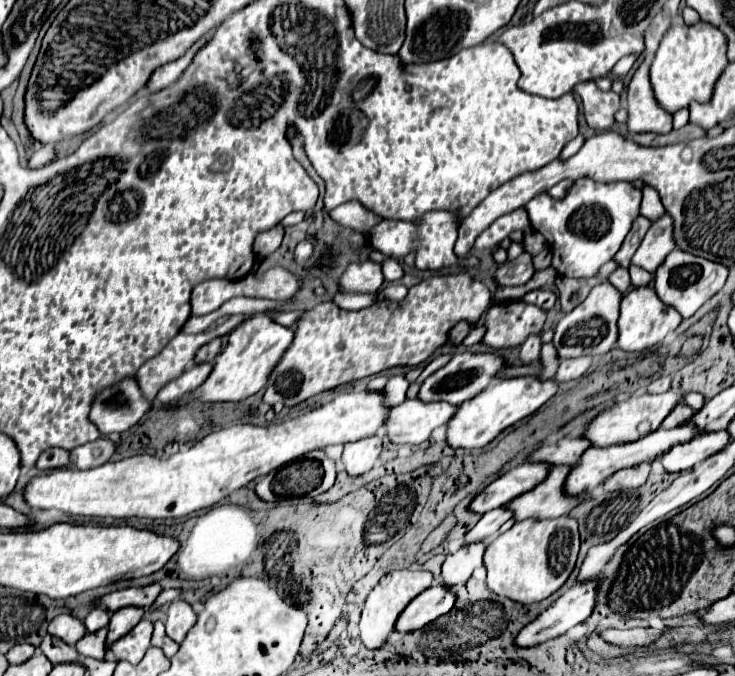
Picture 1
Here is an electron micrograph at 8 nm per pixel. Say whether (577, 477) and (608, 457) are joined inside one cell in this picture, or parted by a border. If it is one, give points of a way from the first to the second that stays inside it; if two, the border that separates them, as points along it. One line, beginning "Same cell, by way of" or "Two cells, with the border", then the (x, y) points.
Same cell, by way of (593, 463)

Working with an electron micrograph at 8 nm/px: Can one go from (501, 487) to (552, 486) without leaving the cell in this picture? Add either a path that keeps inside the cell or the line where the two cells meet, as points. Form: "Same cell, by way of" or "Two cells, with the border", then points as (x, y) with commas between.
Two cells, with the border (506, 505), (513, 499), (520, 497), (520, 494), (528, 493), (528, 490), (533, 490), (537, 485), (540, 485), (540, 482), (547, 478), (551, 467)

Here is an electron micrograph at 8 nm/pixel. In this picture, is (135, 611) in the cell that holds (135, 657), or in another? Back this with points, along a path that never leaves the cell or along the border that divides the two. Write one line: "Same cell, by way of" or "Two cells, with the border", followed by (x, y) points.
Two cells, with the border (108, 648), (118, 638), (128, 635), (130, 630), (144, 618)

